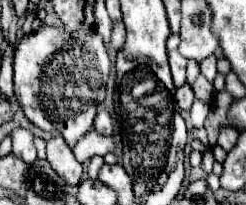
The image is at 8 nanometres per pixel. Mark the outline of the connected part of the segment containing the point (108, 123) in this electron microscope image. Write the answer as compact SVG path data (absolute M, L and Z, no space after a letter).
M99 110L93 128L95 128L99 134L103 134L103 136L111 136L113 130L115 130L115 120L111 118L111 114L109 114L107 110Z

